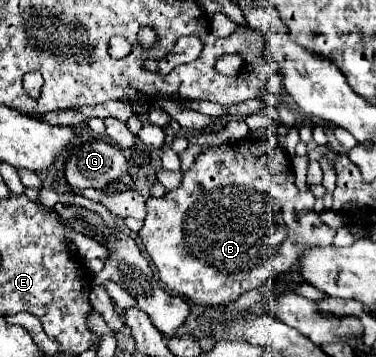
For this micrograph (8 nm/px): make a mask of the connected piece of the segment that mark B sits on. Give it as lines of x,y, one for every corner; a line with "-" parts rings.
249,137
243,139
243,143
223,145
215,151
203,149
193,161
191,169
183,173
183,181
177,189
165,193
159,199
147,199
147,217
139,231
141,243
155,263
161,283
197,305
221,307
237,301
241,293
265,285
277,275
269,261
279,255
281,249
295,249
301,253
303,247
311,249
333,243
335,231
313,213
313,193
297,191
291,161
277,145
275,137
273,141
265,143
255,141
263,139

